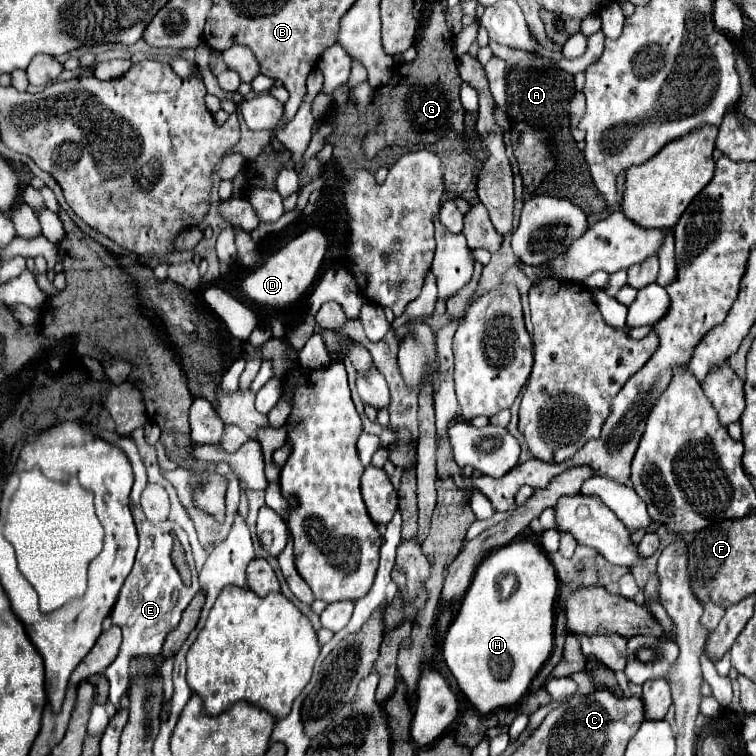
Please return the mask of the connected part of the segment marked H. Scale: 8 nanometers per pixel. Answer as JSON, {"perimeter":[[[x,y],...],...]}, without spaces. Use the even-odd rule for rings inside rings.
{"perimeter":[[[517,540],[501,546],[499,552],[489,554],[485,564],[477,568],[469,592],[465,592],[459,612],[443,638],[443,660],[457,678],[461,692],[469,698],[479,714],[513,706],[529,692],[533,678],[553,650],[553,608],[557,598],[557,582],[559,580],[553,564],[539,550],[539,546],[529,540]],[[507,576],[515,578],[515,588],[509,598],[501,598],[501,582]]]}

